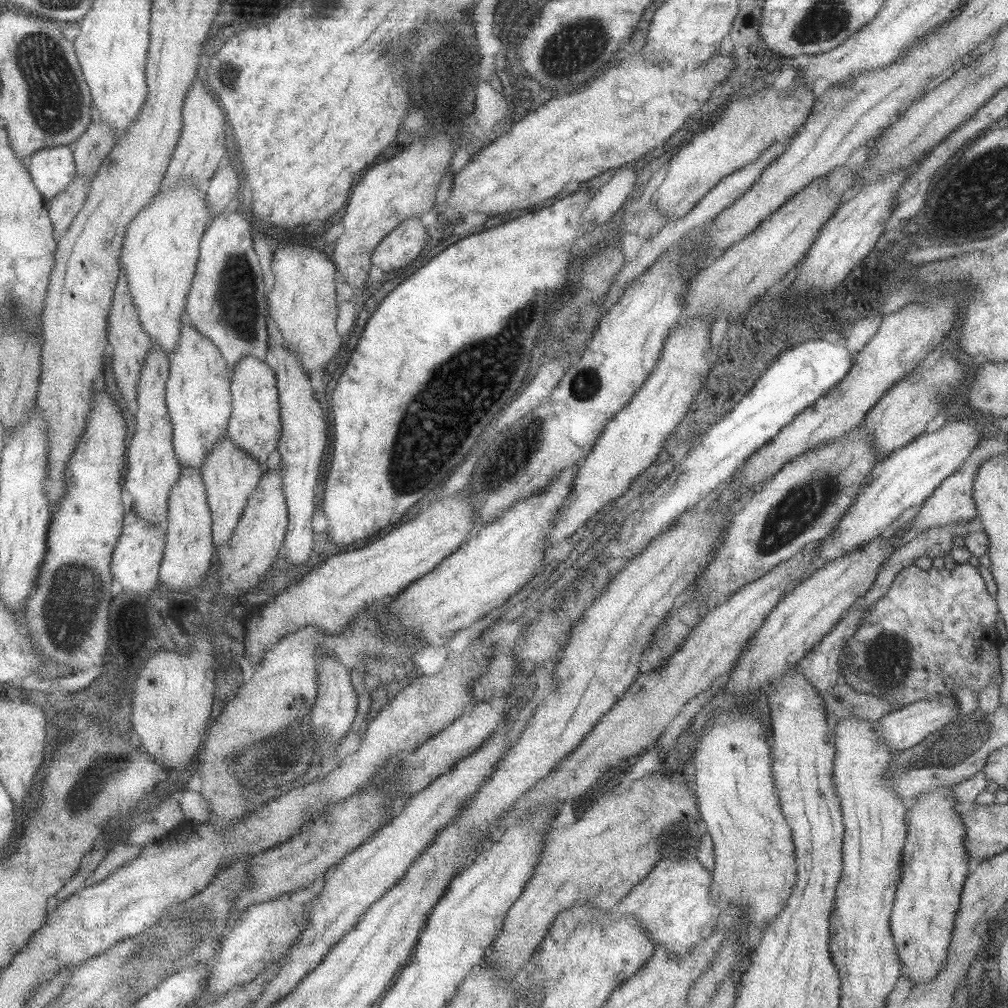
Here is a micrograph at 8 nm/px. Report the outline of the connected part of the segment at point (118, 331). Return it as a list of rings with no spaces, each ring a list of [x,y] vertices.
[[[122,264],[120,281],[118,282],[114,296],[114,306],[109,316],[108,339],[114,348],[113,368],[119,391],[129,407],[138,406],[138,386],[140,385],[141,371],[149,349],[154,344],[150,334],[145,330],[144,324],[141,322],[139,310],[137,310],[135,303],[136,300],[133,298],[128,274]]]

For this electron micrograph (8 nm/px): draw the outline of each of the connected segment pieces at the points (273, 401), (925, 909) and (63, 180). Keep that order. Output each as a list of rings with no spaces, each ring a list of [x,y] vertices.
[[[249,355],[236,364],[232,375],[233,410],[228,434],[241,450],[264,466],[269,460],[269,454],[278,450],[283,432],[276,370],[257,355]]]
[[[937,787],[931,793],[917,797],[915,804],[907,809],[909,825],[906,827],[905,844],[901,853],[901,874],[894,894],[893,908],[889,915],[889,932],[901,966],[909,971],[907,979],[917,985],[930,981],[945,964],[953,921],[957,912],[960,892],[967,876],[966,850],[962,845],[964,826],[953,809],[953,787]]]
[[[73,145],[49,147],[31,155],[28,170],[48,201],[65,192],[78,176]]]

